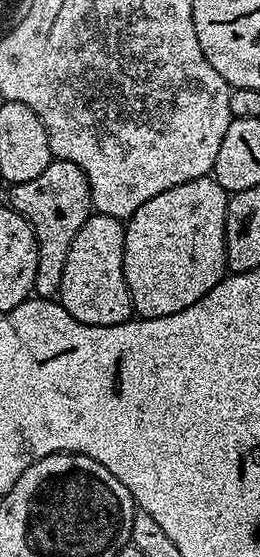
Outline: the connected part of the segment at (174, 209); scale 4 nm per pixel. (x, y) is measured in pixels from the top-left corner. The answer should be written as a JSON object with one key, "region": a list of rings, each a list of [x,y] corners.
{"region":[[[211,176],[195,178],[186,184],[166,188],[166,192],[158,192],[158,196],[154,196],[154,200],[146,200],[146,204],[142,204],[142,208],[138,208],[138,212],[134,212],[131,218],[127,219],[124,227],[124,275],[130,292],[132,309],[139,317],[157,318],[158,316],[170,316],[174,312],[182,312],[182,308],[190,308],[190,304],[202,300],[202,296],[206,296],[206,292],[210,292],[210,288],[214,288],[226,277],[226,271],[228,270],[228,261],[226,260],[226,208],[228,207],[229,197],[228,191],[223,190],[217,184],[215,178]]]}

